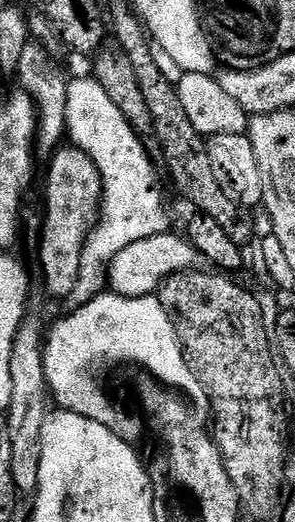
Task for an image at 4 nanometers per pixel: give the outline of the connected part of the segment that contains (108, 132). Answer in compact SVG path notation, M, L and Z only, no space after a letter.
M88 77L69 82L67 134L72 145L95 160L105 182L103 213L88 240L88 249L116 252L127 248L127 244L135 244L135 240L147 240L166 233L170 229L169 214L165 211L157 170L141 143L144 142L142 135L126 120L96 77Z

